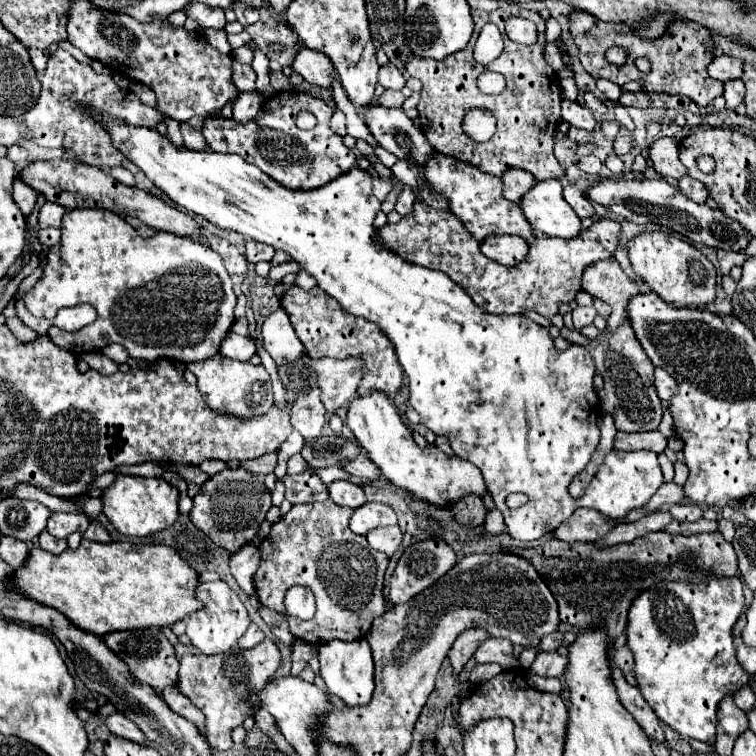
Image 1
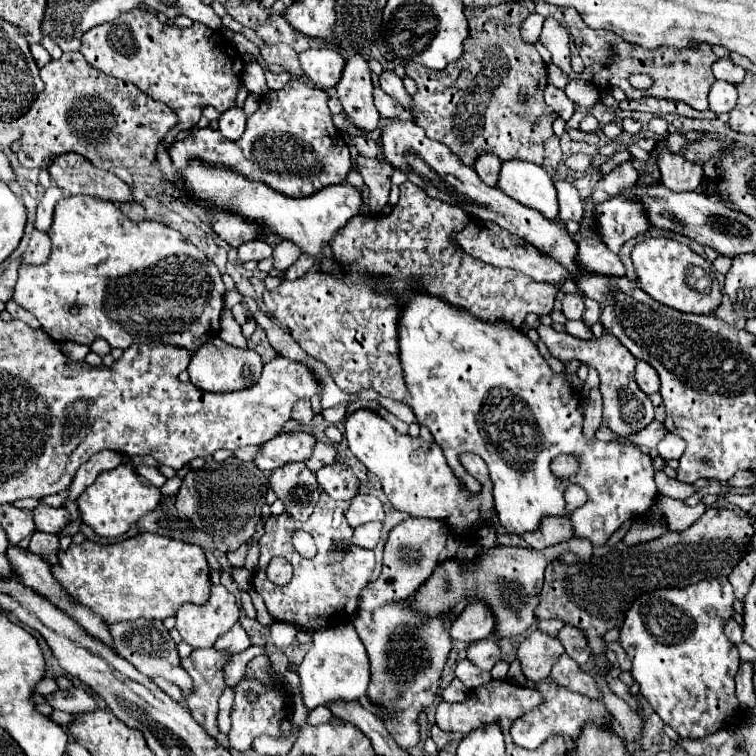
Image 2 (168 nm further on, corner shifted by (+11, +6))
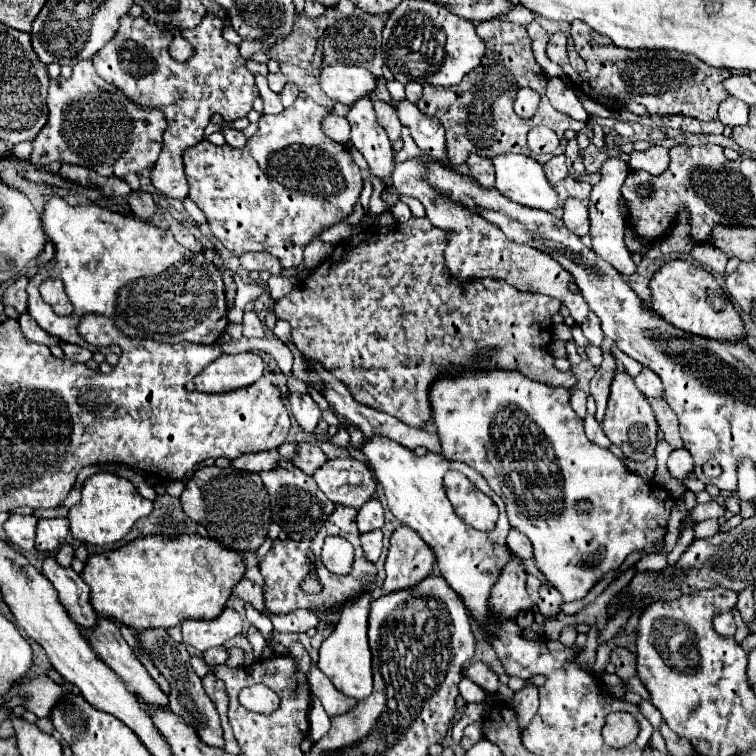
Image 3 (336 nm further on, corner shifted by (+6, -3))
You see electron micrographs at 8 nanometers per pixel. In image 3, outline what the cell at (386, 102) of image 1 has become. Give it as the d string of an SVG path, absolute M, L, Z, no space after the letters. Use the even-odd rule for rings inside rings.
M373 102L373 108L375 108L375 114L377 114L377 122L385 128L389 140L399 140L401 138L401 128L403 124L399 122L397 118L397 110L385 102Z

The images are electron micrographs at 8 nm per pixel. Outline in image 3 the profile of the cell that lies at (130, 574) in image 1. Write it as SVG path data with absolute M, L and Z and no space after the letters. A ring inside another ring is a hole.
M143 536L117 550L93 554L85 562L81 578L91 586L91 606L99 616L111 616L135 630L147 630L173 628L187 618L213 620L213 616L219 616L221 608L225 608L225 602L233 594L233 588L243 580L245 570L247 564L241 552L233 552L231 548L217 544L217 540L209 536Z

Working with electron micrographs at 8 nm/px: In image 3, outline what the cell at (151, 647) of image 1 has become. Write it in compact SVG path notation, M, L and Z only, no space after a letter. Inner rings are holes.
M153 628L153 630L143 630L141 632L141 644L143 648L149 652L151 660L155 662L155 666L159 668L159 672L169 680L171 684L171 694L169 694L169 708L179 714L185 724L189 724L197 736L209 744L209 746L215 746L215 748L223 748L223 730L221 730L221 720L217 716L217 710L213 706L213 702L209 700L207 692L203 690L203 684L201 684L201 678L193 672L191 664L189 664L189 652L185 648L183 642L175 642L167 630L161 630L161 628Z

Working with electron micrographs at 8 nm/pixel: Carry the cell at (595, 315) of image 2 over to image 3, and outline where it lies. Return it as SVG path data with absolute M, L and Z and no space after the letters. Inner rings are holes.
M593 312L587 314L587 318L585 318L583 324L581 324L581 330L583 330L585 338L587 338L591 344L595 344L597 340L603 342L603 332L601 332L599 320L597 320L597 316L593 316Z

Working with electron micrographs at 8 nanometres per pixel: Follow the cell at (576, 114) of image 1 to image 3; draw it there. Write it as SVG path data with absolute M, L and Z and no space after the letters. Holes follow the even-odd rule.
M547 76L547 88L545 88L545 96L551 100L551 104L559 110L565 112L567 116L585 122L589 118L587 110L583 108L581 100L575 96L575 92L571 90L571 86L567 82L563 82L561 78L551 78Z

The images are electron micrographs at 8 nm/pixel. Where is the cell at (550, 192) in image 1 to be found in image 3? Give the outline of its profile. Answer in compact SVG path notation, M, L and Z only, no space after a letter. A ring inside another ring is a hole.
M501 154L491 162L495 166L495 188L503 196L529 208L555 212L557 192L549 186L537 160L521 154Z

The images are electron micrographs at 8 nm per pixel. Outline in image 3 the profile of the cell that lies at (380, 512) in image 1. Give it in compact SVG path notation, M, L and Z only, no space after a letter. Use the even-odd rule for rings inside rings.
M371 498L359 508L359 514L357 514L359 532L371 532L371 530L383 528L383 520L385 520L385 510L379 500Z

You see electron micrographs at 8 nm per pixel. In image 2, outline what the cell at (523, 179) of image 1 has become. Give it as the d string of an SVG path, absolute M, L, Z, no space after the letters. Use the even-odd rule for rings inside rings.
M484 153L484 155L480 155L480 159L476 159L474 171L478 173L478 177L480 177L486 185L496 187L498 179L500 179L500 163L502 163L502 159L500 159L498 155Z

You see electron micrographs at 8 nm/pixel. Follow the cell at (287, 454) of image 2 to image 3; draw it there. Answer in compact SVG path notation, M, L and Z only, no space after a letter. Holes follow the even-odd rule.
M283 444L281 448L275 448L269 452L239 456L231 462L231 466L241 472L261 472L261 470L271 470L281 460L293 460L293 456L295 456L295 444Z

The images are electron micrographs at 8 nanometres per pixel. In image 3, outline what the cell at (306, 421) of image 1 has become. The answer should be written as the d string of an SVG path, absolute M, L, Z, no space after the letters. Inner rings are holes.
M291 392L287 394L287 400L289 400L289 406L291 406L291 412L297 420L297 424L305 430L305 432L313 432L319 418L321 418L321 410L319 406L313 402L313 398L309 394L297 394L297 392Z

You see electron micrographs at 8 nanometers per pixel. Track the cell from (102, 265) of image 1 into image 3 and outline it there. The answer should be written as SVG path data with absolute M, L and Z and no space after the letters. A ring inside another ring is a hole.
M53 196L43 206L41 224L45 234L55 246L55 266L51 270L39 270L27 286L29 292L29 314L33 320L49 334L55 334L63 342L77 344L87 348L87 342L77 336L77 322L83 314L97 312L101 316L113 318L117 328L131 338L153 338L159 342L197 342L197 344L215 344L227 328L227 302L221 280L221 270L215 264L207 262L203 254L195 254L183 248L169 230L161 230L153 224L147 224L137 218L123 216L103 206L95 204L77 204L71 206L63 198ZM45 278L61 278L67 290L67 296L73 304L69 316L59 316L49 304L39 296L39 286Z

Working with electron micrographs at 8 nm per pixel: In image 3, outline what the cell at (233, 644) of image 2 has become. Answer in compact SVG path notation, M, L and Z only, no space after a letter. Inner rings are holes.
M221 646L221 648L211 648L209 652L203 654L203 660L205 664L209 666L217 666L217 664L225 664L227 662L227 650Z

